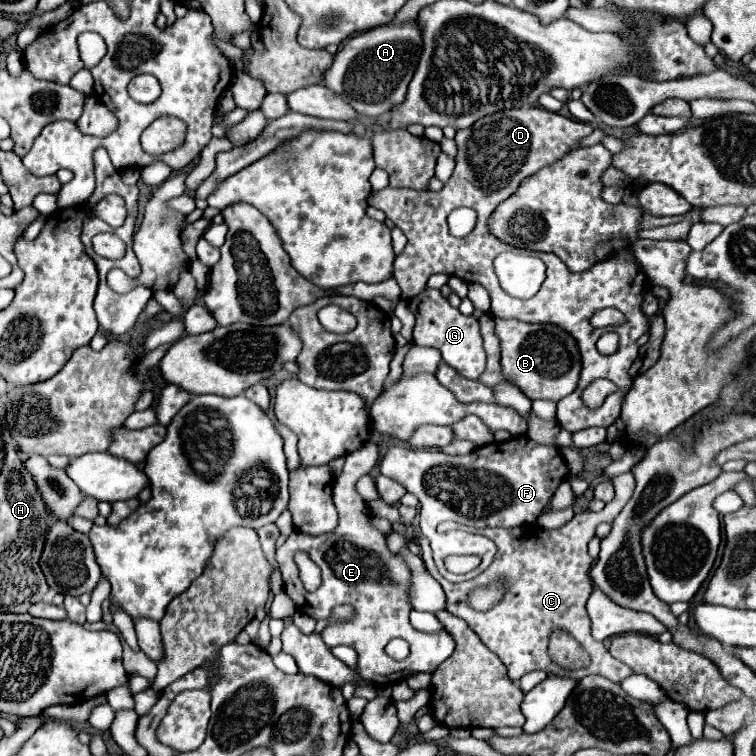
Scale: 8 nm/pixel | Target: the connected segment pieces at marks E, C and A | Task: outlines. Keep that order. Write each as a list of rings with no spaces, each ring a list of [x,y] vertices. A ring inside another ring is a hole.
[[[368,443],[346,457],[344,469],[334,483],[334,505],[340,515],[338,527],[332,533],[320,537],[310,537],[292,531],[286,543],[276,549],[276,563],[282,571],[284,591],[294,601],[298,611],[304,611],[314,619],[328,619],[336,605],[350,603],[356,609],[352,621],[330,625],[322,633],[322,639],[328,647],[336,645],[352,647],[358,653],[358,673],[364,679],[382,685],[390,683],[392,675],[394,681],[400,681],[420,671],[432,673],[454,651],[454,639],[446,631],[420,633],[408,621],[408,613],[412,611],[408,599],[408,591],[412,585],[412,571],[400,555],[392,555],[392,551],[388,551],[386,537],[378,533],[376,527],[370,525],[370,513],[366,501],[356,491],[356,481],[362,475],[370,473],[376,467],[378,459],[380,459],[380,449],[376,447],[376,443]],[[296,551],[308,553],[308,557],[322,569],[322,585],[314,593],[308,593],[298,577],[298,567],[294,563]],[[394,637],[402,637],[410,643],[410,655],[404,661],[396,661],[388,657],[384,651],[386,643]]]
[[[628,471],[614,477],[612,485],[616,487],[616,497],[612,503],[608,503],[600,513],[578,513],[570,523],[566,523],[560,529],[548,531],[532,525],[514,527],[514,529],[502,529],[502,527],[486,529],[486,535],[502,535],[502,541],[496,541],[498,551],[494,555],[494,563],[468,583],[450,583],[448,579],[444,579],[434,565],[430,541],[424,535],[416,537],[422,549],[422,559],[426,563],[428,573],[442,585],[448,597],[446,609],[452,615],[464,619],[470,625],[470,629],[484,641],[484,645],[502,659],[502,663],[508,667],[508,677],[512,681],[518,681],[522,675],[536,669],[548,671],[550,675],[558,675],[558,677],[570,677],[570,679],[582,679],[586,675],[596,673],[616,683],[632,675],[632,669],[628,665],[614,659],[608,653],[608,649],[590,635],[590,619],[586,613],[586,601],[592,593],[592,581],[588,575],[592,567],[592,559],[586,553],[586,545],[594,537],[594,531],[602,521],[614,521],[614,517],[624,507],[628,497],[632,497],[636,481],[634,481],[634,475]],[[502,577],[508,581],[508,591],[504,599],[488,613],[474,611],[466,601],[468,591],[478,585],[488,585]],[[554,627],[568,631],[590,653],[592,657],[590,667],[578,669],[578,671],[566,671],[550,661],[548,637]]]
[[[416,19],[412,23],[388,23],[376,29],[358,33],[344,41],[342,49],[334,55],[334,65],[324,77],[326,87],[334,89],[346,99],[360,115],[380,117],[406,99],[408,83],[420,61],[422,35]]]

